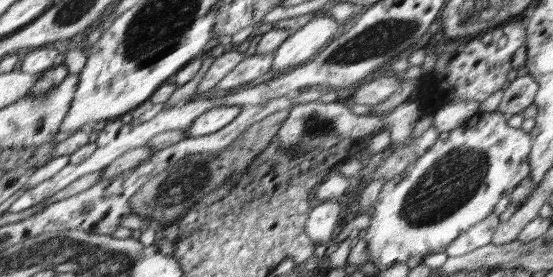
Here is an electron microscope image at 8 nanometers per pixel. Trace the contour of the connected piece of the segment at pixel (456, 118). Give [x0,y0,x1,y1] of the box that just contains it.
[433,100,479,132]

